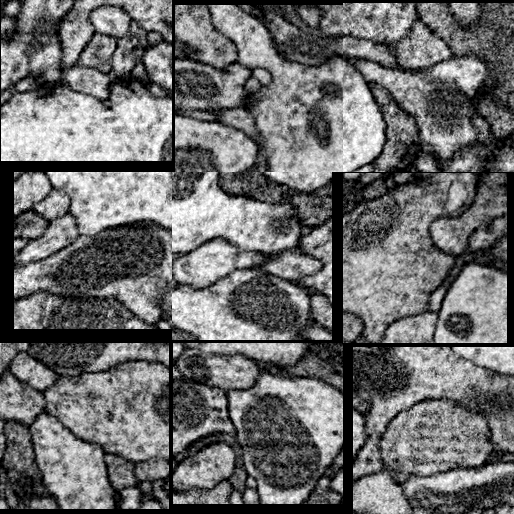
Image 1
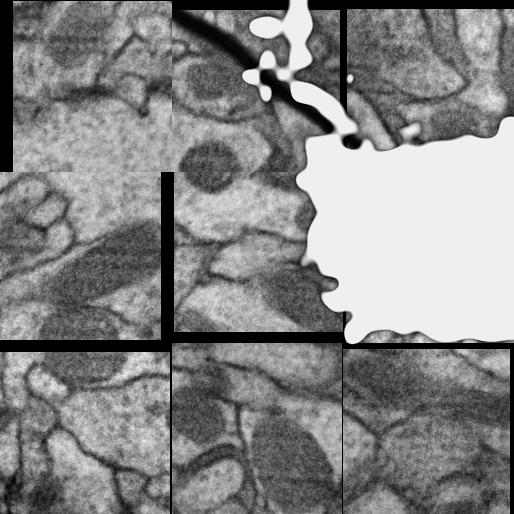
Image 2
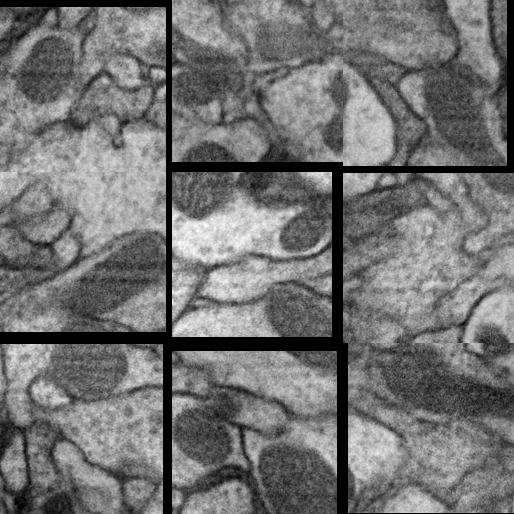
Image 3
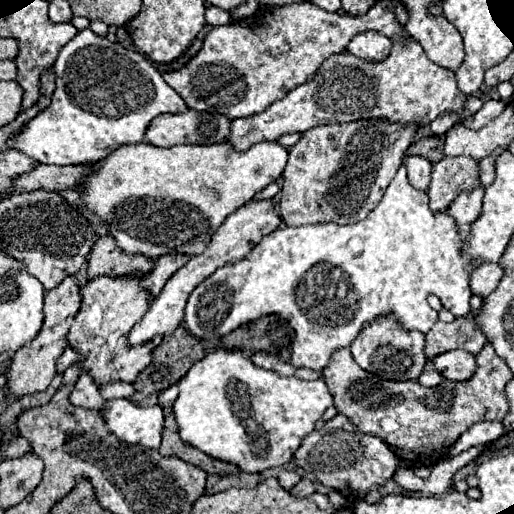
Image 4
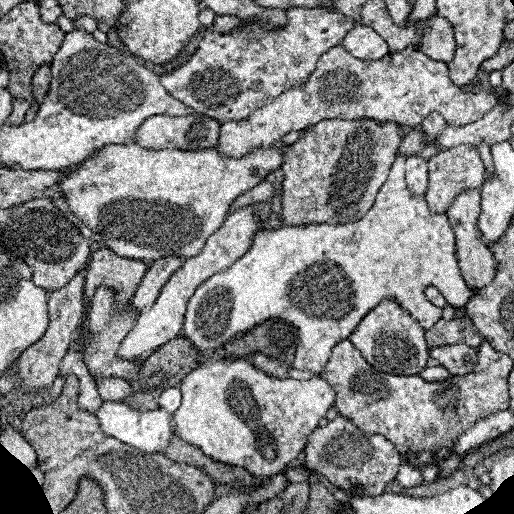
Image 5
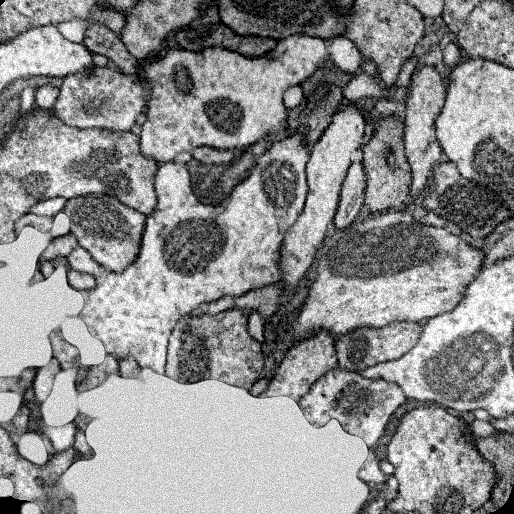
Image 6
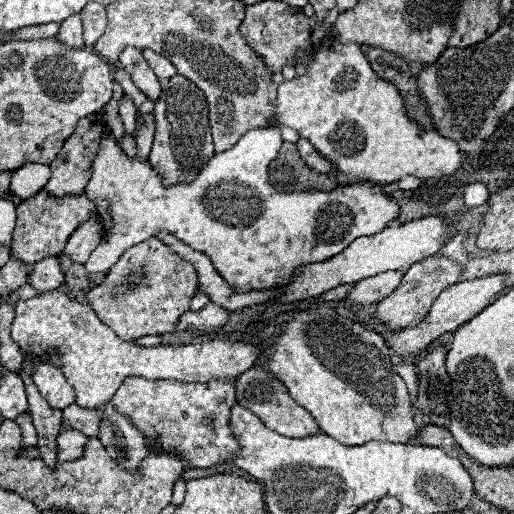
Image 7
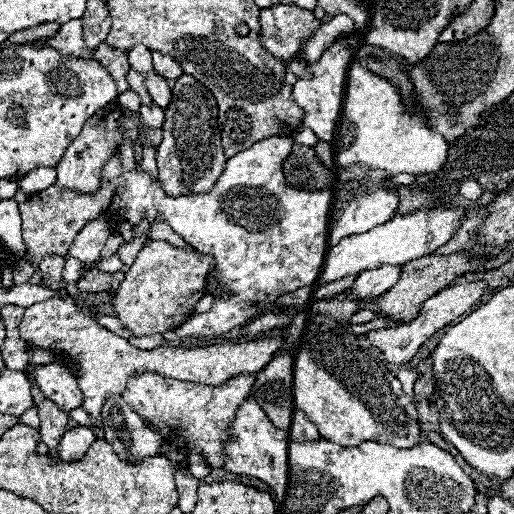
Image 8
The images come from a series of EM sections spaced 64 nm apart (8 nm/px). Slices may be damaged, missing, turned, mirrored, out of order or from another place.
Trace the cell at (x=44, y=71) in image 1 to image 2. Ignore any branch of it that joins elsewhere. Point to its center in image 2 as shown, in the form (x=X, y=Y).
(x=68, y=51)

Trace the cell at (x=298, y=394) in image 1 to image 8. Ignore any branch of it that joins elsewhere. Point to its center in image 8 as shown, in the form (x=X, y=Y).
(x=298, y=485)

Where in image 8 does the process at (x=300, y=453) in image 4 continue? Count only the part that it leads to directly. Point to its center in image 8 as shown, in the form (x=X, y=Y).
(x=283, y=30)

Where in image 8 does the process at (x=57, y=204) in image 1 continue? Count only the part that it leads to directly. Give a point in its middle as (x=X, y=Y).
(x=50, y=218)

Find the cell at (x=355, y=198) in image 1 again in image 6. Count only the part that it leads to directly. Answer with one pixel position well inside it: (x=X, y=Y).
(x=323, y=90)

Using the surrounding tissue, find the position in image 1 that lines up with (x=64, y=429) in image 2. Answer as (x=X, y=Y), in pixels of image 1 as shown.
(x=51, y=413)

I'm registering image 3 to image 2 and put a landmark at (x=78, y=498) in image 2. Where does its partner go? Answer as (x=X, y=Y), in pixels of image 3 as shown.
(x=87, y=509)

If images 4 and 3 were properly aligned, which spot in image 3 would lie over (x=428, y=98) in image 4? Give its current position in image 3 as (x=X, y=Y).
(x=25, y=304)

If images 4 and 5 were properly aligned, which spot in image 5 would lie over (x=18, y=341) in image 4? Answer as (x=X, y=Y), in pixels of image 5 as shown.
(x=21, y=349)

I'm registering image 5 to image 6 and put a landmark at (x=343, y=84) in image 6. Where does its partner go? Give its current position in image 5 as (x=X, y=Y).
(x=118, y=392)

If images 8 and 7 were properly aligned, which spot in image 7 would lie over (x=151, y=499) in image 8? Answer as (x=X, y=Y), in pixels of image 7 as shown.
(x=143, y=497)

